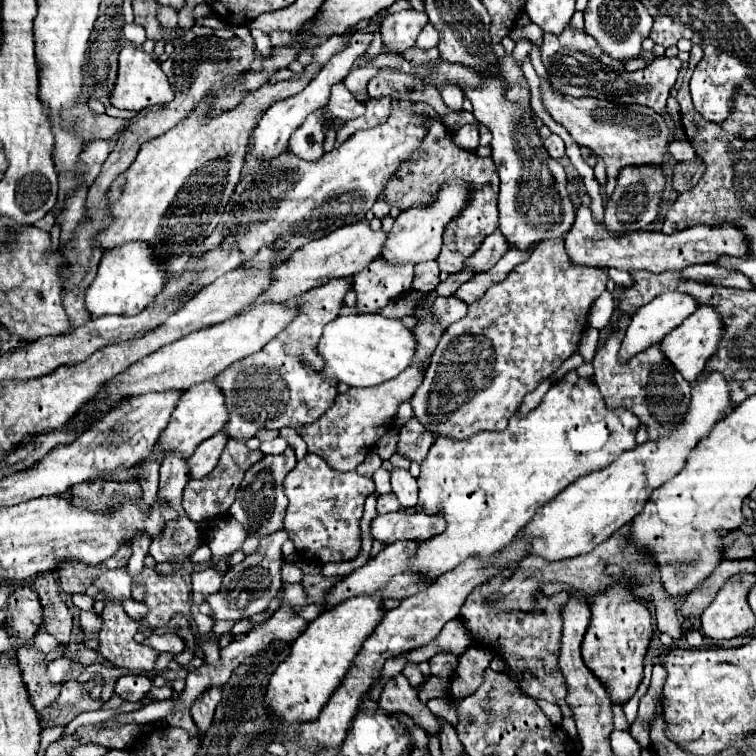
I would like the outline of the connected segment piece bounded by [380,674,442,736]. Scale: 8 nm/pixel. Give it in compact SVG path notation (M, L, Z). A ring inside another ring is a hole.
M400 674L388 680L382 690L380 706L388 712L404 712L408 714L428 736L438 736L442 722L428 710L426 704L418 700L418 692L408 684L408 680Z

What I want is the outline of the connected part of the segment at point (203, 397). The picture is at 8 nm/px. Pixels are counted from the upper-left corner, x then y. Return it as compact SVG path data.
M216 380L196 384L180 396L164 434L160 434L160 438L156 442L156 450L162 452L164 456L166 454L184 454L186 458L190 458L194 454L196 446L200 442L208 440L212 434L218 434L226 422L228 422L228 410L224 406L224 394L216 386Z

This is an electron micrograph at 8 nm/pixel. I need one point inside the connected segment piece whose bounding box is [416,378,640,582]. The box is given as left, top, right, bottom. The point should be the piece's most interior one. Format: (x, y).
(487, 488)

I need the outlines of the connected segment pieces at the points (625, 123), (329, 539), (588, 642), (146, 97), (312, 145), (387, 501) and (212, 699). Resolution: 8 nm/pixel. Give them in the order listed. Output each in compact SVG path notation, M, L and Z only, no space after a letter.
M542 82L544 106L552 114L552 118L562 124L570 136L578 142L578 146L590 148L596 156L600 156L606 164L608 182L604 186L606 196L616 188L616 178L624 166L664 166L668 154L668 142L672 136L670 126L664 122L660 114L644 106L612 106L608 108L594 108L598 106L592 98L570 98L560 96L548 82Z
M306 454L296 468L284 478L284 494L288 494L288 508L284 516L284 530L294 542L298 554L308 560L344 562L360 552L360 520L366 496L374 492L374 482L358 472L336 472L320 456Z
M616 584L612 588L608 588L604 594L596 594L596 598L590 604L592 610L592 618L590 618L590 626L586 630L584 642L582 642L582 658L584 664L588 666L588 670L592 670L602 686L608 690L612 704L626 704L638 690L640 682L642 682L642 668L644 668L644 656L648 650L648 644L652 640L652 614L646 608L646 604L640 604L640 600L624 586Z
M126 46L120 52L120 66L118 66L118 76L116 76L116 84L114 90L110 92L110 104L122 110L144 110L148 106L156 106L156 104L168 104L172 102L174 94L172 88L168 84L166 74L162 72L162 68L152 60L150 54L142 52L136 46Z
M310 114L304 124L292 134L290 150L302 160L318 160L324 156L324 126L320 114Z
M392 492L378 496L378 512L380 512L380 514L398 512L398 510L400 510L400 504L398 504L398 500L396 500L396 496L394 496Z
M210 686L204 692L204 698L198 698L198 702L192 704L192 718L200 730L208 730L212 724L215 710L221 700L220 686Z

